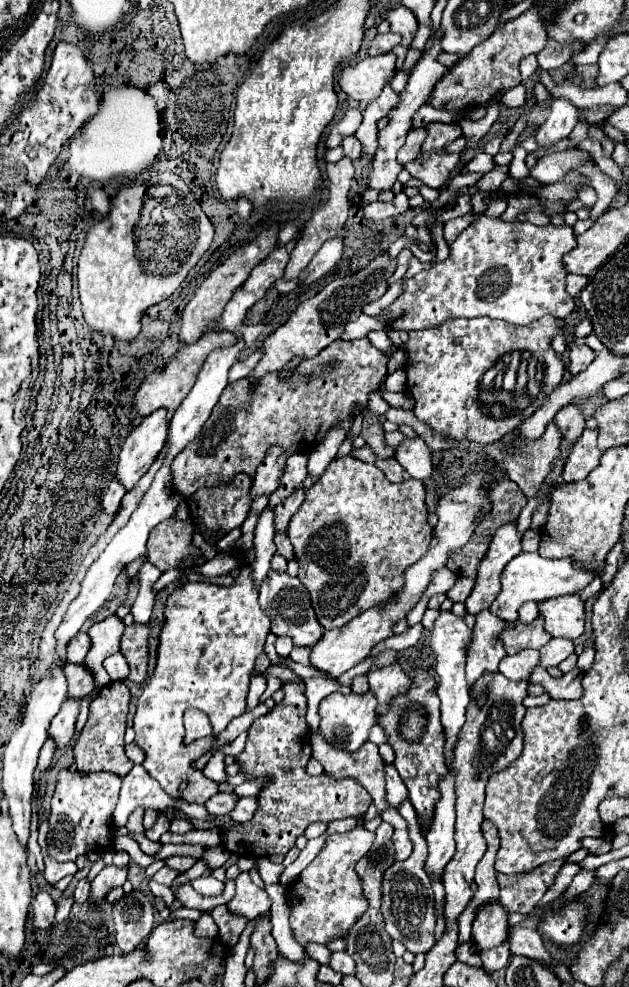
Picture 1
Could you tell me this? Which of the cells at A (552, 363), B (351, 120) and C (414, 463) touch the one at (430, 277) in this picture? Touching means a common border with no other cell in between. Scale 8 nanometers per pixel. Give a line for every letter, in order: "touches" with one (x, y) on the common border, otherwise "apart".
A: touches (487, 317)
B: apart
C: apart

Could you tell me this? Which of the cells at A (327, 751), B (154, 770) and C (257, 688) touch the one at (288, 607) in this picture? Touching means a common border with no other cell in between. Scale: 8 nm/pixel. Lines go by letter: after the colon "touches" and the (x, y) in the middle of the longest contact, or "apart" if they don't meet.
A: apart
B: touches (263, 610)
C: apart

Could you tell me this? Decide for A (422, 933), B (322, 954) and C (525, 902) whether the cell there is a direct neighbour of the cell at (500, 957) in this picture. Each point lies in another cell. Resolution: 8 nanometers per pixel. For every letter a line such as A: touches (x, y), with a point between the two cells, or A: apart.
A: apart
B: apart
C: apart

